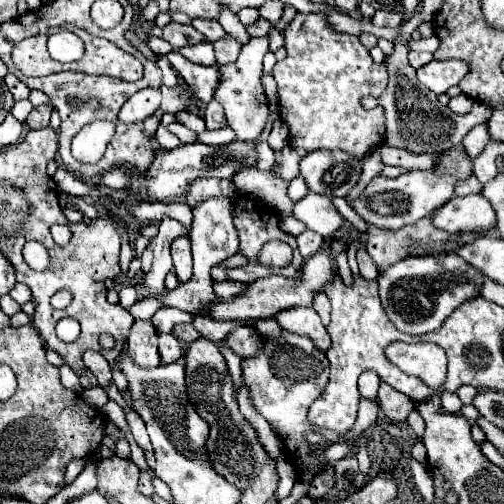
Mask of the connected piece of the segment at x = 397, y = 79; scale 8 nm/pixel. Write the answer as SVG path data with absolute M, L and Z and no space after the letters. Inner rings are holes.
M401 24L399 26L399 36L393 42L393 52L385 58L385 66L389 72L389 84L387 90L379 96L379 104L385 108L385 116L387 116L387 134L385 134L385 142L389 146L397 146L397 148L407 148L409 152L421 154L421 152L429 152L429 154L437 154L443 150L449 150L457 144L461 144L461 140L465 138L465 134L475 128L477 124L483 124L491 112L493 106L485 104L485 102L473 102L473 108L469 114L459 116L455 112L451 112L447 106L441 106L437 96L433 92L429 92L415 74L415 68L407 62L407 54L409 54L409 38L415 32L415 26L411 24Z

